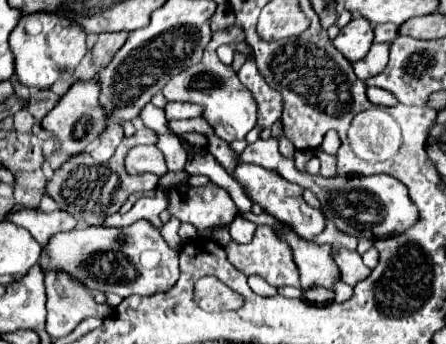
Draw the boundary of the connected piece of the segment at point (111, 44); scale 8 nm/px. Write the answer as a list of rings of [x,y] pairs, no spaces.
[[[120,31],[120,33],[100,33],[98,41],[92,49],[92,65],[96,67],[106,67],[112,57],[120,51],[120,47],[124,45],[124,41],[128,39],[128,31]]]

